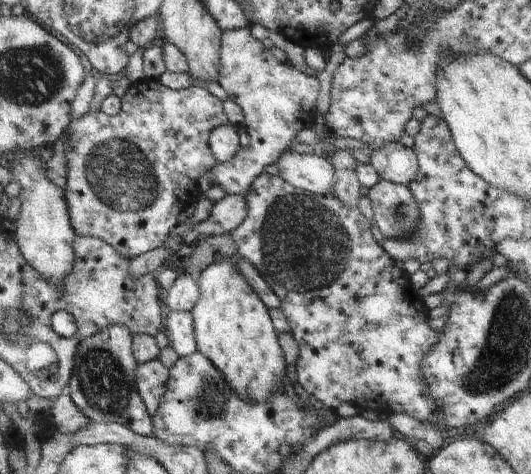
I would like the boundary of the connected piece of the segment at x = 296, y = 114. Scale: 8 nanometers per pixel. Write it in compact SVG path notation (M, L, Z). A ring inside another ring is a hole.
M254 28L222 33L223 68L218 82L243 110L243 128L249 134L250 144L248 149L241 148L232 161L219 163L210 170L211 184L223 187L227 195L245 197L263 170L269 164L276 164L281 154L291 150L293 141L297 141L297 132L313 126L322 86L315 76L297 70L287 60L281 62Z

